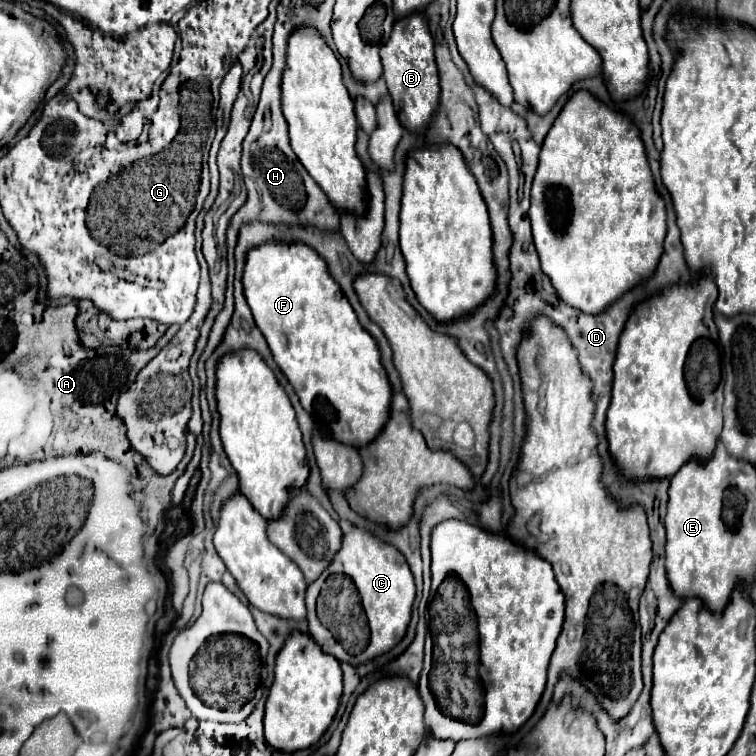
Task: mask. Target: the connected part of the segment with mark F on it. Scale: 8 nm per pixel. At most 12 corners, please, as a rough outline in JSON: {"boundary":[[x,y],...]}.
{"boundary":[[303,243],[249,249],[243,293],[315,427],[367,445],[391,385]]}

